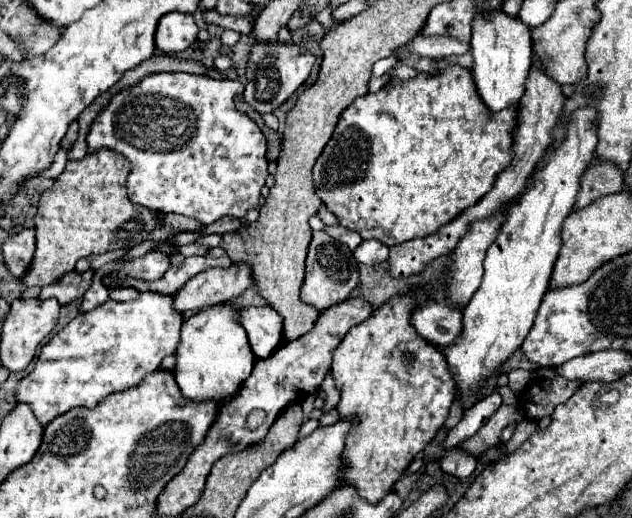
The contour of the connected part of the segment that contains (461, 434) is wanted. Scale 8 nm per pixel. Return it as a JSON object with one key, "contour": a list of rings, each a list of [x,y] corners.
{"contour":[[[492,393],[492,395],[484,397],[484,399],[480,399],[478,403],[474,403],[472,407],[468,407],[468,409],[464,411],[462,421],[460,421],[454,429],[450,429],[450,433],[448,433],[446,441],[444,441],[444,447],[448,449],[448,447],[452,447],[452,445],[458,445],[458,443],[470,439],[470,437],[488,421],[488,417],[490,417],[500,405],[502,405],[502,397],[500,397],[498,393]]]}

